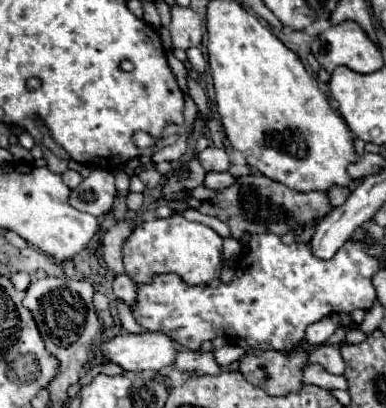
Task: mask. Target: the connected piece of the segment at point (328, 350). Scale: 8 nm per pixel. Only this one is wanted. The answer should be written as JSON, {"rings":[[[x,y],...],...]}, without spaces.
{"rings":[[[347,340],[339,344],[323,344],[317,350],[309,354],[311,364],[323,366],[329,374],[343,374],[345,372],[345,360],[341,358],[341,346],[347,344]]]}

